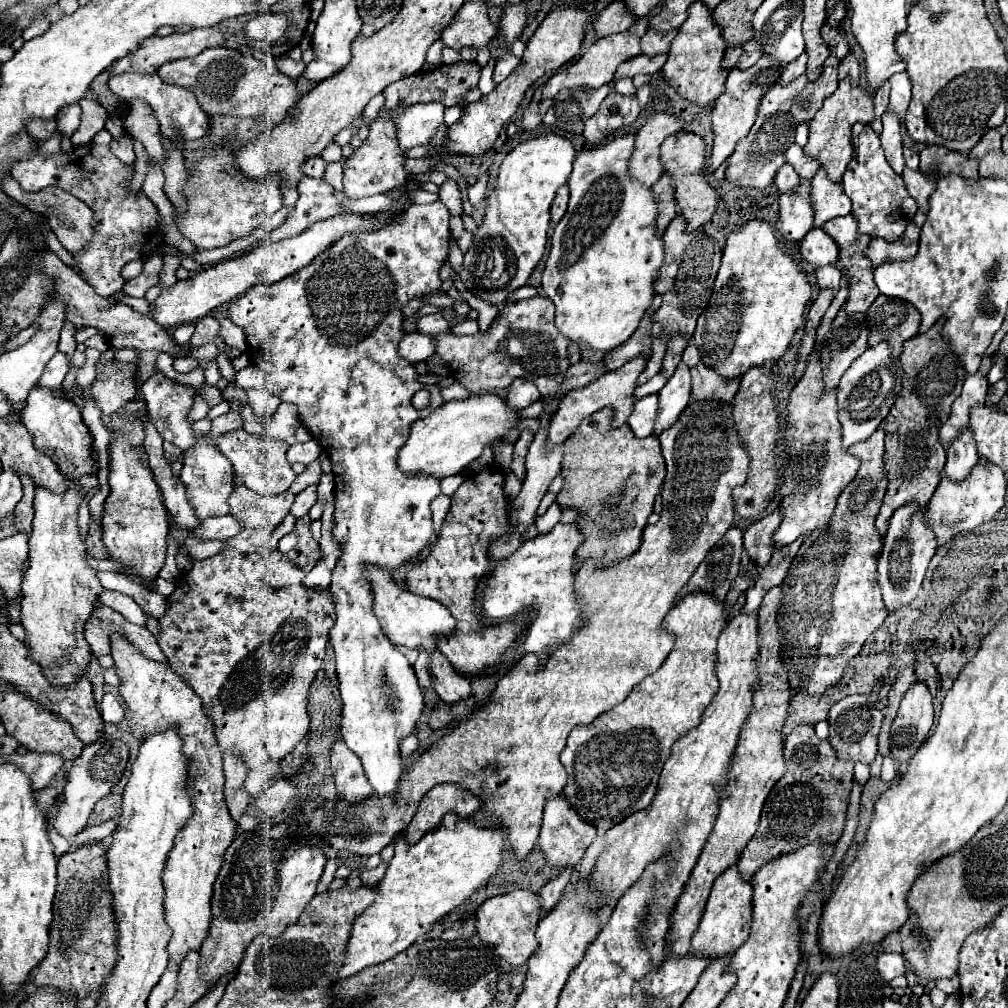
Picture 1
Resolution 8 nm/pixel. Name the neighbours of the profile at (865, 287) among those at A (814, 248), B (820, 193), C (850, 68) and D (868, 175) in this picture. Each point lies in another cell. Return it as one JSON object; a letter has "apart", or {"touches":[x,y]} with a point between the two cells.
{"A":{"touches":[832,241]},"B":{"touches":[835,217]},"C":"apart","D":{"touches":[858,228]}}

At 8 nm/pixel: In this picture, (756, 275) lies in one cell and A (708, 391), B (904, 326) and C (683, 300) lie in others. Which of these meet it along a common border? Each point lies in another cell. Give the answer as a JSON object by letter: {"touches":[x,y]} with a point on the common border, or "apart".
{"A":{"touches":[718,373]},"B":"apart","C":{"touches":[707,304]}}

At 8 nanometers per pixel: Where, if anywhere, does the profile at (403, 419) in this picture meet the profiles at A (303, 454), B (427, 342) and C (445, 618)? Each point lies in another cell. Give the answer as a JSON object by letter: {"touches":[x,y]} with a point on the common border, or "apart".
{"A":{"touches":[318,442]},"B":{"touches":[401,354]},"C":{"touches":[373,600]}}

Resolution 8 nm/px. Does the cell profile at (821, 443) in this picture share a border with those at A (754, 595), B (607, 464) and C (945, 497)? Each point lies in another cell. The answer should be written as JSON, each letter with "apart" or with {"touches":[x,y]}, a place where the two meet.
{"A":{"touches":[790,542]},"B":"apart","C":"apart"}

